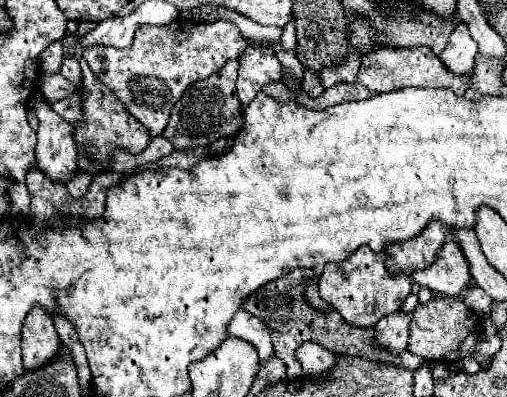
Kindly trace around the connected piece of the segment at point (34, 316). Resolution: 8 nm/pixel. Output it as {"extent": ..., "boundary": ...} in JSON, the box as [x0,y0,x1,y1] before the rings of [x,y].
{"extent":[22,306,62,370],"boundary":[[[40,306],[32,308],[28,318],[22,326],[22,358],[26,370],[38,370],[40,366],[46,366],[54,358],[58,358],[58,352],[62,350],[62,342],[56,334],[56,328],[48,314]]]}

